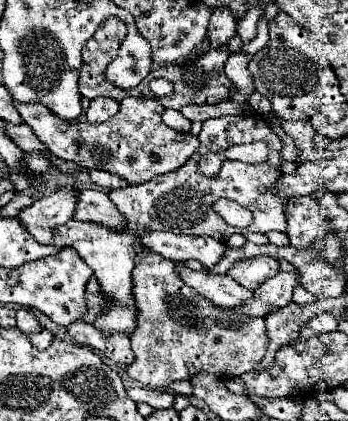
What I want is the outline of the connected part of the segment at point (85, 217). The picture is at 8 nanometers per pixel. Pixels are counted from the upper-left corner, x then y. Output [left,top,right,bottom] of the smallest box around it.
[73,189,125,233]

